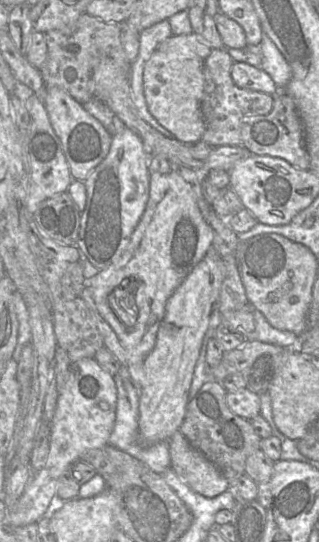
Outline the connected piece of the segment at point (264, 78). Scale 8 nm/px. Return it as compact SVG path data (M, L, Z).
M235 62L231 68L231 77L239 88L271 95L281 91L267 72L250 64Z

